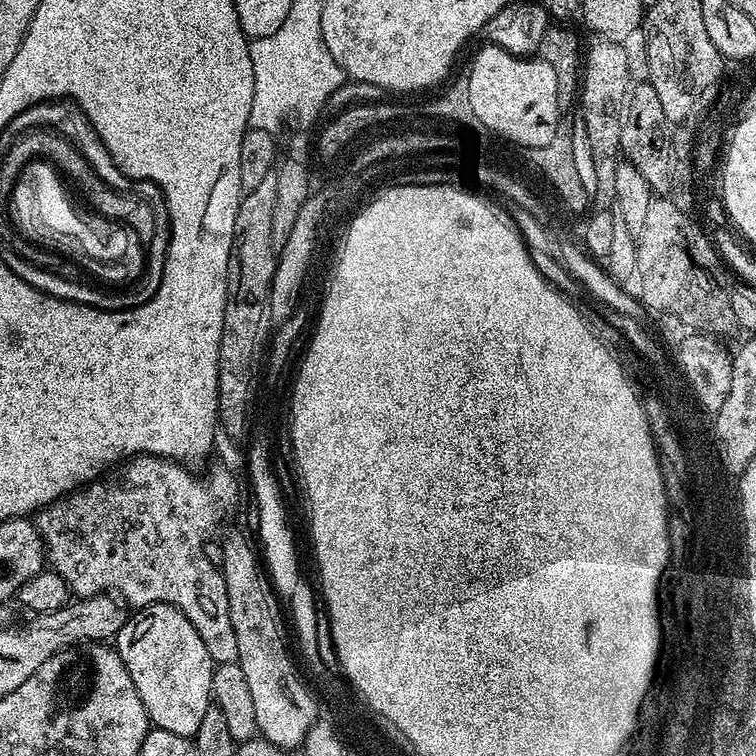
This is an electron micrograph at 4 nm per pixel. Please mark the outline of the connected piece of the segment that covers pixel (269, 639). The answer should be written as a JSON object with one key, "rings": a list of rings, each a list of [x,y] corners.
{"rings":[[[247,535],[230,537],[220,548],[220,560],[218,567],[226,582],[226,598],[230,598],[230,622],[234,625],[235,636],[238,637],[236,663],[242,666],[242,674],[246,674],[246,682],[250,686],[250,698],[254,702],[254,718],[259,735],[279,748],[299,749],[312,725],[312,704],[309,703],[308,696],[305,696],[303,688],[297,683],[296,676],[292,676],[293,657],[290,655],[290,644],[288,646],[284,641],[286,620],[282,615],[282,604],[276,597],[267,571],[258,563],[257,549],[250,543]]]}

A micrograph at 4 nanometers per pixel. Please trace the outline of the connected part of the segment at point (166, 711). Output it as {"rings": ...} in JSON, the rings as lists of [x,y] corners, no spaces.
{"rings":[[[151,604],[145,608],[135,609],[125,619],[122,630],[117,634],[114,647],[122,658],[126,670],[130,670],[130,678],[134,678],[134,686],[138,690],[138,698],[142,698],[142,706],[146,706],[149,721],[162,730],[170,730],[170,734],[182,734],[195,737],[202,717],[213,703],[212,670],[213,662],[210,650],[202,638],[198,638],[198,630],[190,626],[186,614],[169,604]]]}

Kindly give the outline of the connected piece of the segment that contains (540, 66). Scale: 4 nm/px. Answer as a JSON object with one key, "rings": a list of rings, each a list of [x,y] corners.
{"rings":[[[485,46],[473,60],[470,60],[470,106],[476,107],[480,120],[492,124],[492,129],[505,132],[512,140],[526,141],[525,148],[546,146],[551,136],[558,106],[558,81],[550,62],[541,58],[513,56],[502,48]]]}

